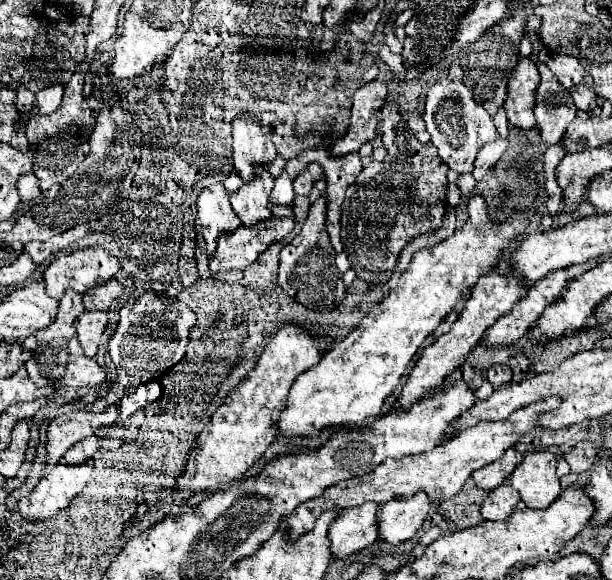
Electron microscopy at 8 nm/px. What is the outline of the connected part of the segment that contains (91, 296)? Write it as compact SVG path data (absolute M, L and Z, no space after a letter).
M106 282L102 286L94 286L92 290L84 292L84 306L86 310L110 310L112 302L116 300L114 296L120 296L122 294L122 286L114 286L112 282Z

